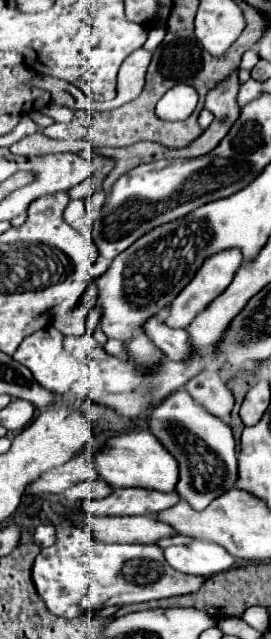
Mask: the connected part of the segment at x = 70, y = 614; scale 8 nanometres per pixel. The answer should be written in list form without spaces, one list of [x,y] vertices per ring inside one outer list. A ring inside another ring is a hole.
[[[56,525],[56,531],[56,543],[42,549],[34,561],[32,581],[50,613],[58,617],[74,619],[88,609],[178,597],[194,593],[206,583],[206,577],[194,577],[172,569],[164,559],[164,551],[156,545],[96,543],[88,529],[74,525]]]

